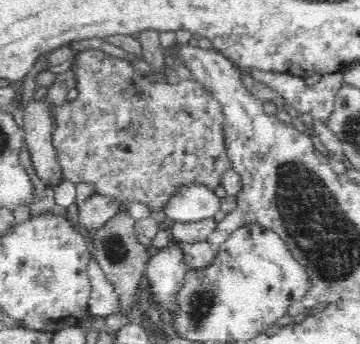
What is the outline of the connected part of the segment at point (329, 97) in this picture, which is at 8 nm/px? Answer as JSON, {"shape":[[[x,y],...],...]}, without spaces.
{"shape":[[[248,68],[248,74],[262,84],[269,86],[283,101],[302,114],[310,114],[323,123],[335,108],[335,101],[343,85],[344,71],[326,73],[320,84],[307,85],[301,76],[284,72],[272,72]]]}

